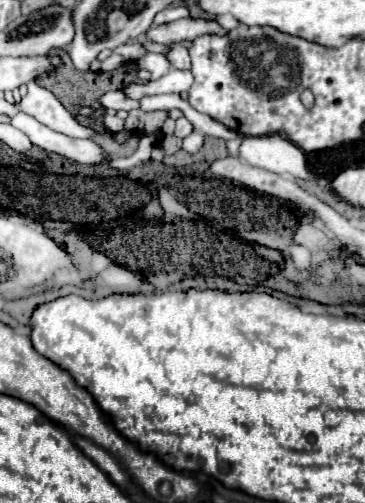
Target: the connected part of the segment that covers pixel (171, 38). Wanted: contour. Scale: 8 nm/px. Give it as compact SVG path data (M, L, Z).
M180 19L168 25L160 25L148 31L148 39L156 43L174 43L184 39L196 39L204 33L226 33L216 21L204 21L204 19Z

